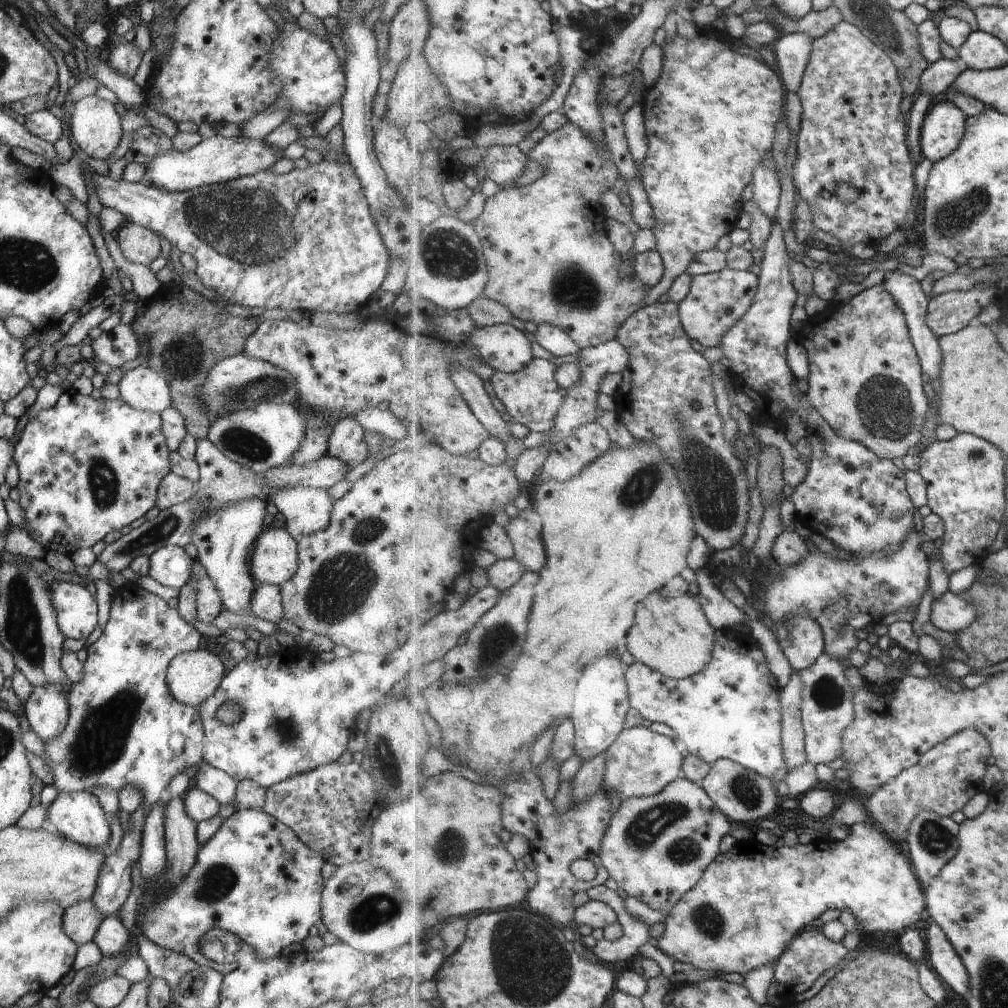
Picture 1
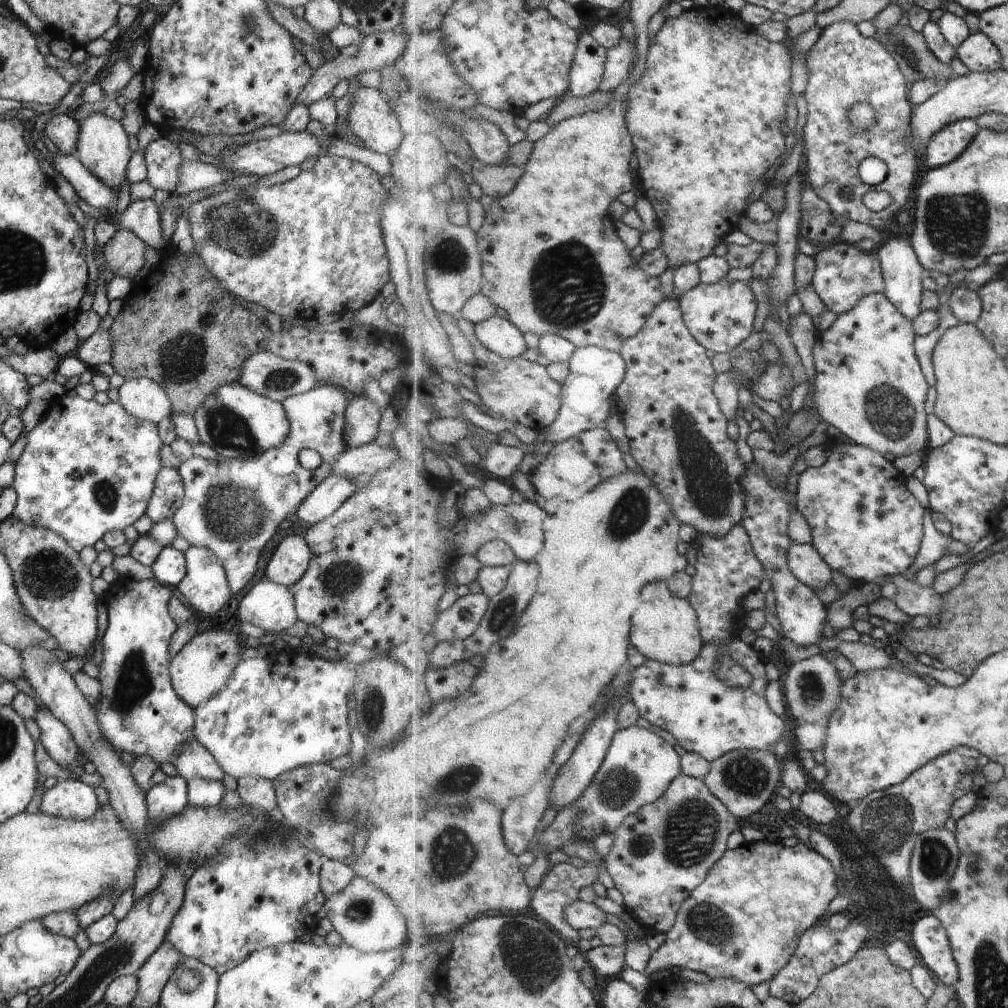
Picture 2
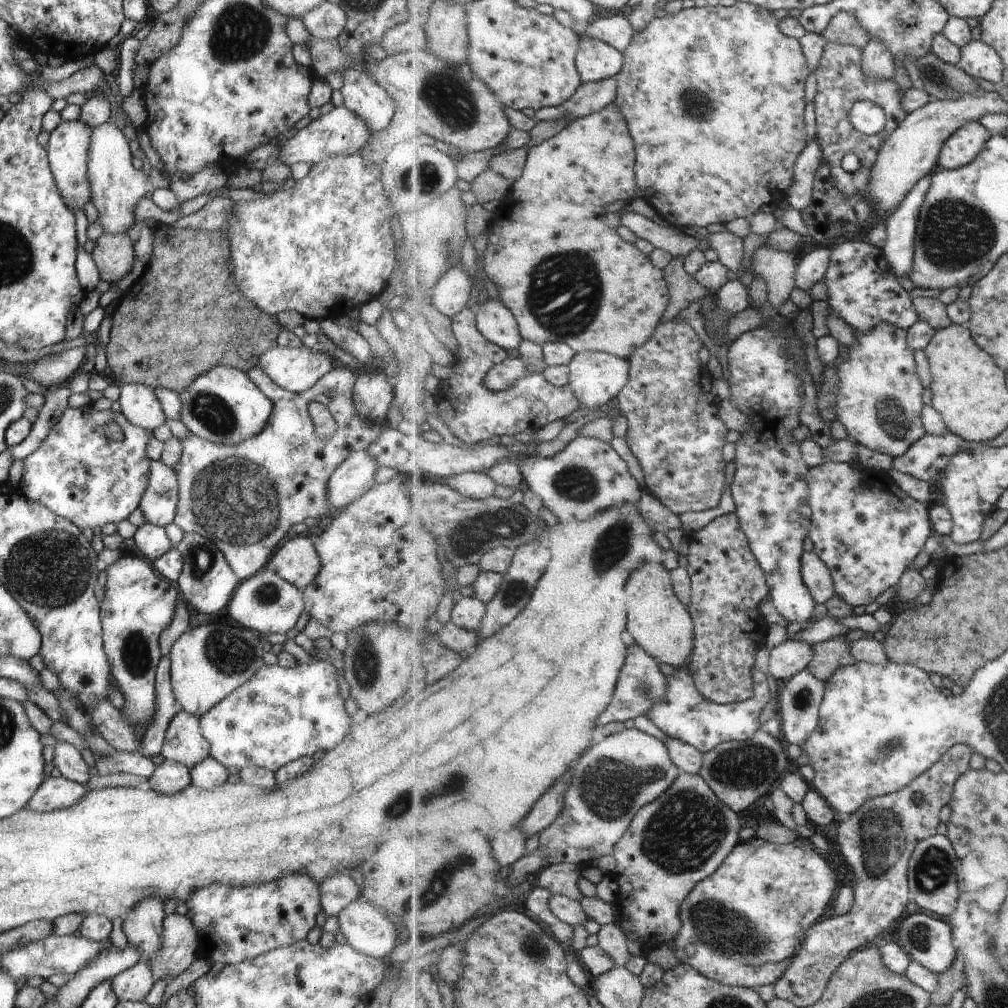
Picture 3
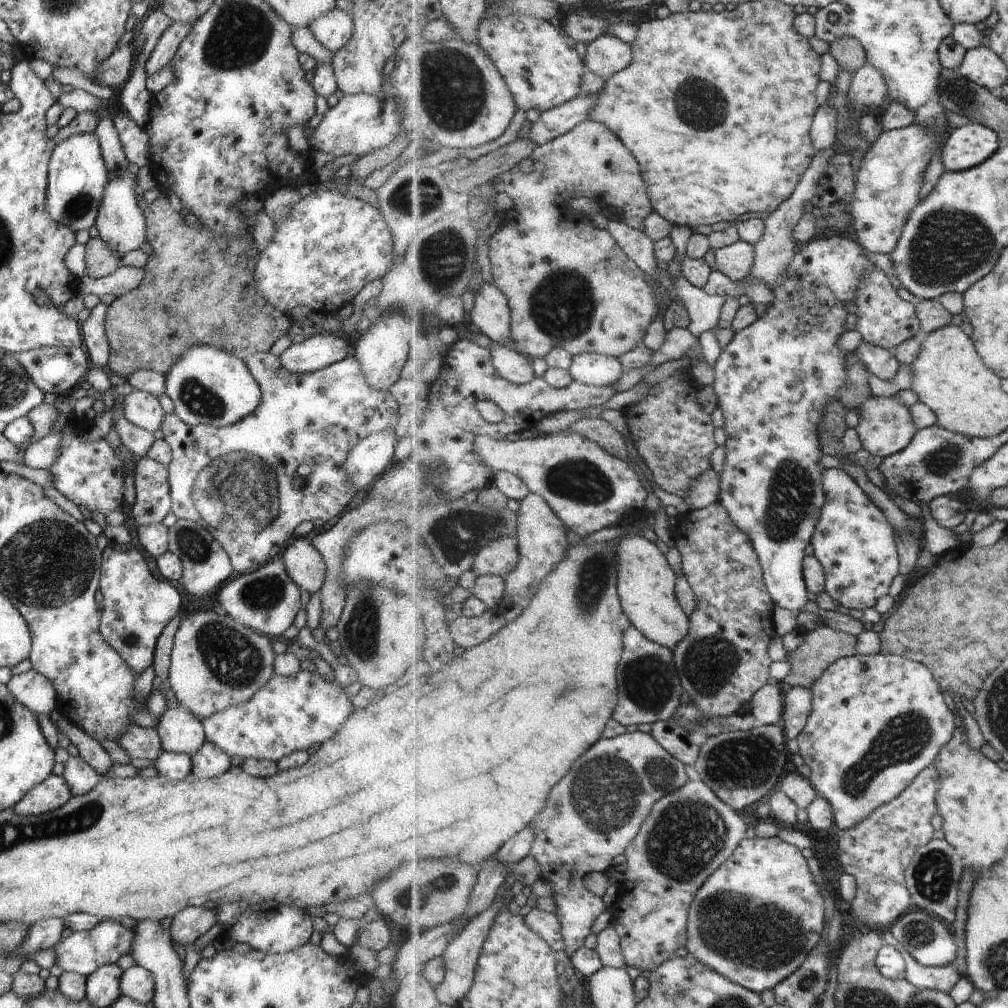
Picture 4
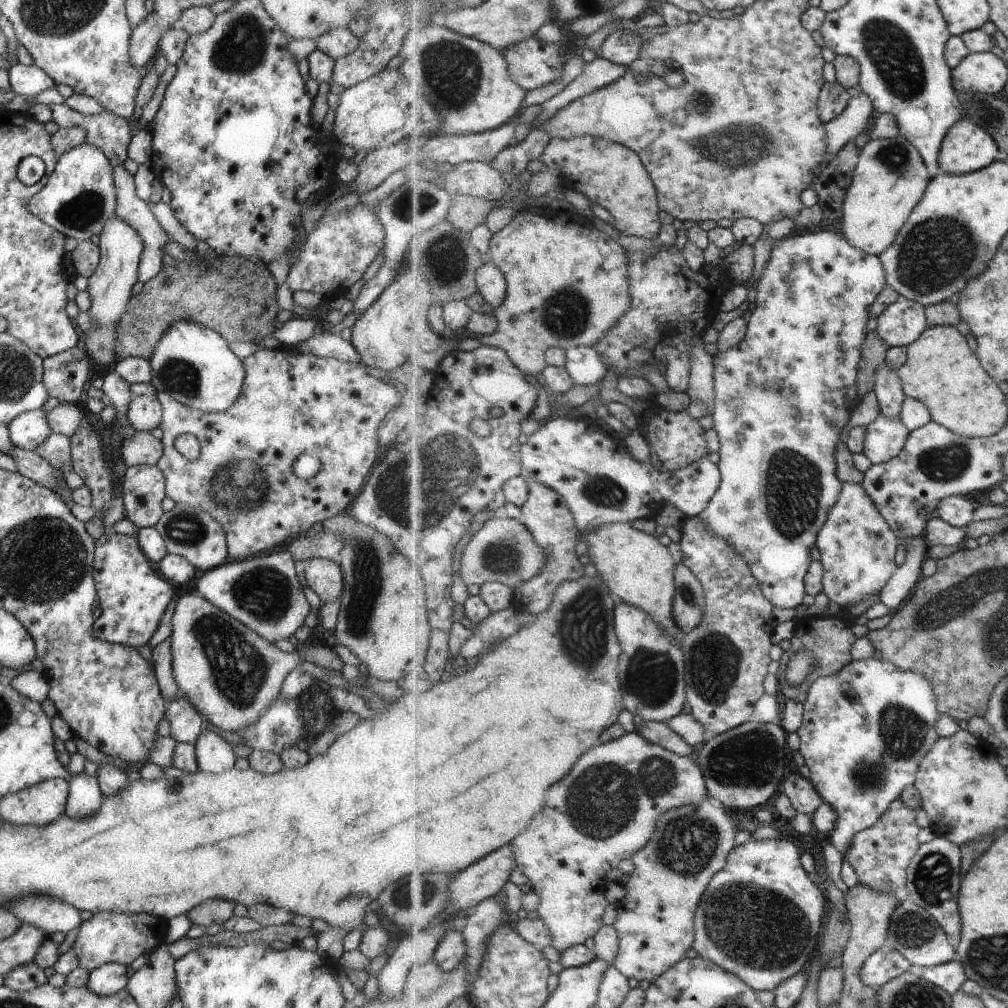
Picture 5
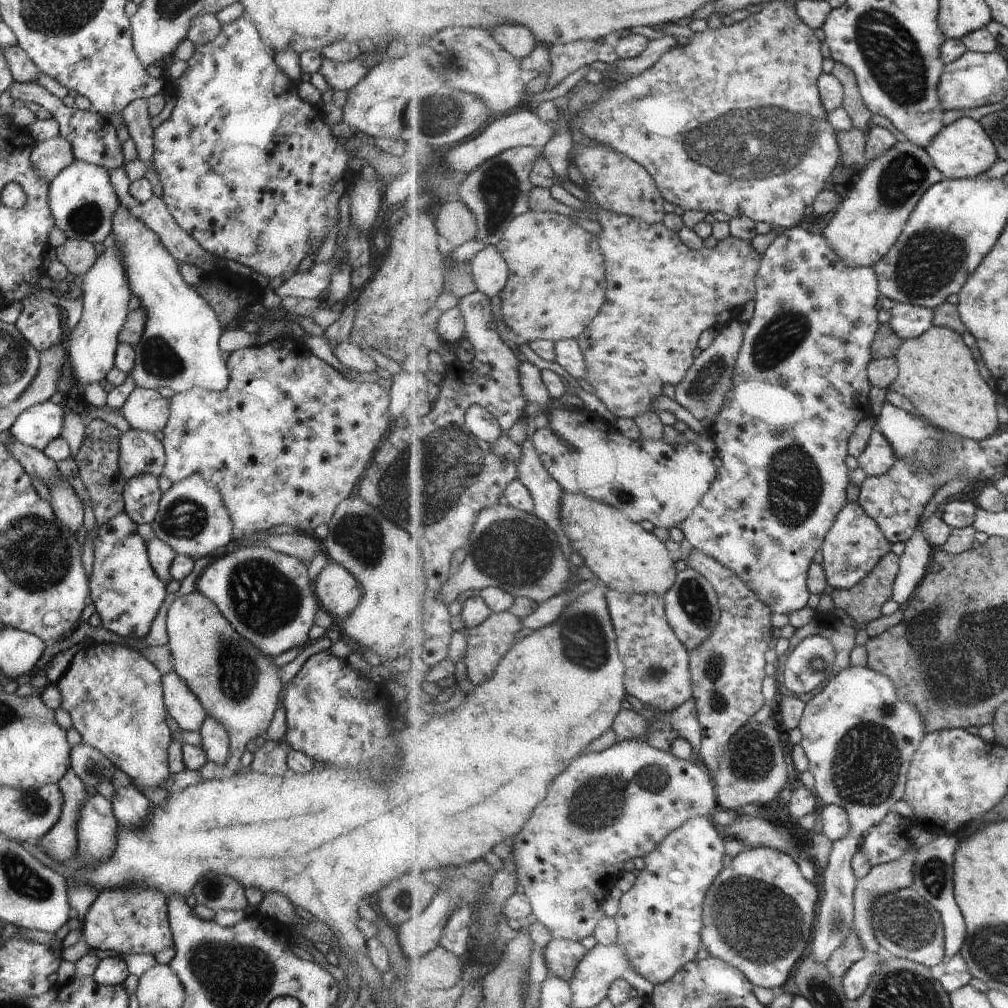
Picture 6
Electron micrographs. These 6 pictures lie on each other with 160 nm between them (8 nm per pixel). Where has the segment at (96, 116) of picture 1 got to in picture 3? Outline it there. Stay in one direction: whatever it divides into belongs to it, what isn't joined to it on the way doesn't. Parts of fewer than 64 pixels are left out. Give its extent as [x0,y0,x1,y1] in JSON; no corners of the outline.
[86,120,169,234]

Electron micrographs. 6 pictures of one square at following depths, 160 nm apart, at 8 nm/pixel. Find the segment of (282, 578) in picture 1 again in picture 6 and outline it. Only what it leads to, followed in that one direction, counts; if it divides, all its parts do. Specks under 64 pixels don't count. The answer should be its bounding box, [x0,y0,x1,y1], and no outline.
[313,561,362,619]

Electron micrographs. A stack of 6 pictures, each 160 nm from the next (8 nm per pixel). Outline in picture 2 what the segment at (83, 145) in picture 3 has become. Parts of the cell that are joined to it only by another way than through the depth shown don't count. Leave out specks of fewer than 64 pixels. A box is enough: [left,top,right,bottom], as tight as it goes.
[41,113,79,155]

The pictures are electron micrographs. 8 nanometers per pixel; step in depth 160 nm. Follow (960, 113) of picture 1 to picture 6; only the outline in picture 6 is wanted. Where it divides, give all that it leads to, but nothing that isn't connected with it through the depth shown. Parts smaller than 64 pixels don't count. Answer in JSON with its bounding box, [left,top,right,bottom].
[925,117,1000,179]

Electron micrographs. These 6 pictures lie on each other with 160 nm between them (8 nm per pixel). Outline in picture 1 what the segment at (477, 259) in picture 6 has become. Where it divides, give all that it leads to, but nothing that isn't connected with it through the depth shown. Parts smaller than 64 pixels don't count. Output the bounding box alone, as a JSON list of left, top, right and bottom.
[472,322,534,372]

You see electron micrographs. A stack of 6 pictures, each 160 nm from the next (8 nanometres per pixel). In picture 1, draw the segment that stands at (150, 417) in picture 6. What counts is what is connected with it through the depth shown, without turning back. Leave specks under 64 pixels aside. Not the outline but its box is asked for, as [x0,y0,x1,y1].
[117,364,172,413]

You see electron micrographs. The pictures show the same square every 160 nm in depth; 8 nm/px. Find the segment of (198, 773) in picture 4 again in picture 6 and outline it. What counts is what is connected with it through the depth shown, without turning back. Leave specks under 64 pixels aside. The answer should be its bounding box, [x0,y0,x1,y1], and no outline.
[198,714,228,766]

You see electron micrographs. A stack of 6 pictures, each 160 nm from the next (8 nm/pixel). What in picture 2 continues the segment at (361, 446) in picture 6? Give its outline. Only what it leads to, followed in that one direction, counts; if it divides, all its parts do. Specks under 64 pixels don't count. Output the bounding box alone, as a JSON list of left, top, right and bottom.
[170,383,350,594]

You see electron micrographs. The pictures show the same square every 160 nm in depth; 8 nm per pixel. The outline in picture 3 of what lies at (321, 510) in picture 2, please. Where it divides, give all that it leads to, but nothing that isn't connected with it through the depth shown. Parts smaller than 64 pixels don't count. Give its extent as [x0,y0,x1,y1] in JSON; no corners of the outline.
[328,449,382,513]

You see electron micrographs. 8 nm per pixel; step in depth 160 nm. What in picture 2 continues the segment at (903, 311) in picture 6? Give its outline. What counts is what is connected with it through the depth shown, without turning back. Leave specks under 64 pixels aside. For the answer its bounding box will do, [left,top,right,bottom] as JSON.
[812,243,886,315]

